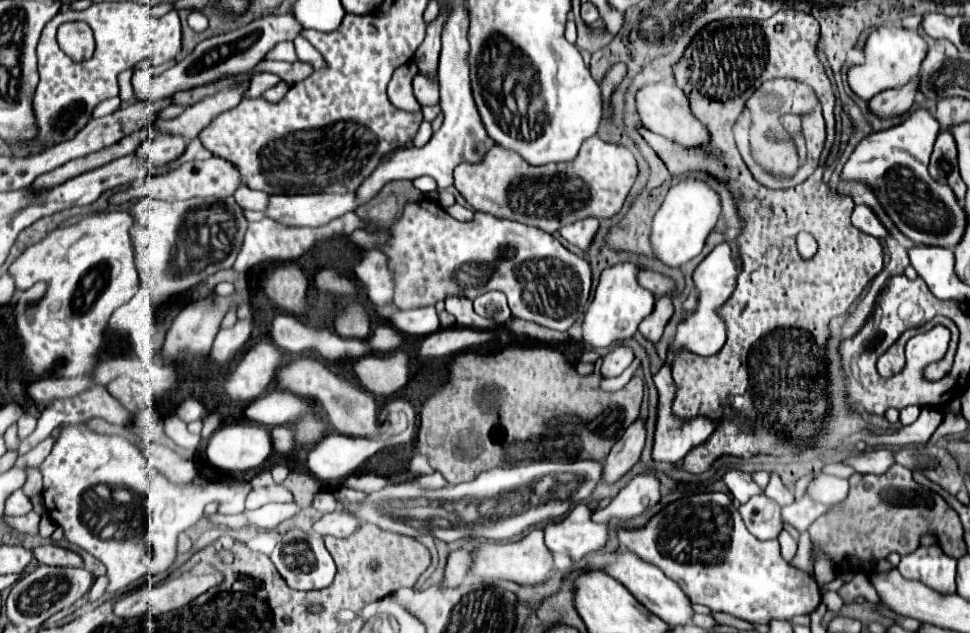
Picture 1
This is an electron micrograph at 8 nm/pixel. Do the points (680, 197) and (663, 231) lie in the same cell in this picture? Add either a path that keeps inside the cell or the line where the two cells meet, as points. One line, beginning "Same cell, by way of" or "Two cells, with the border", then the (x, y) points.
Same cell, by way of (677, 215)

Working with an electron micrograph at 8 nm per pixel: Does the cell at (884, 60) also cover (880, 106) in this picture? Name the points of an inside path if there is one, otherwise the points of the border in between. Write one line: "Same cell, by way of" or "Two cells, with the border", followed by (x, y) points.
Two cells, with the border (869, 102), (872, 97), (875, 97), (882, 91), (902, 87), (902, 85), (906, 85), (910, 81), (917, 80)

